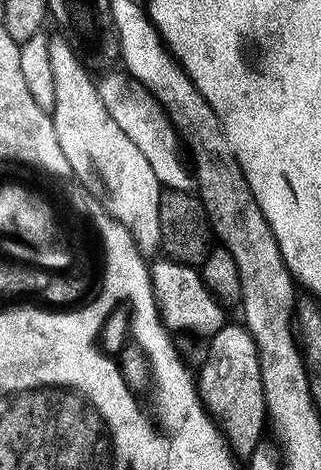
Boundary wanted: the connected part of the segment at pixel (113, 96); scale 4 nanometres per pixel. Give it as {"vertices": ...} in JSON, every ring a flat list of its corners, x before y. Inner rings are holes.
{"vertices":[[112,69,101,75,104,76,99,76,96,88,102,97,102,105,106,105,110,117,118,121,126,137,130,137,130,141,134,141,134,145,142,149,146,161,150,161,150,169,154,169,154,177,158,177,158,181,165,188,191,192,194,187,193,172,182,154,182,144,176,129,168,120,167,113,160,108,160,102,138,80,119,70]]}

